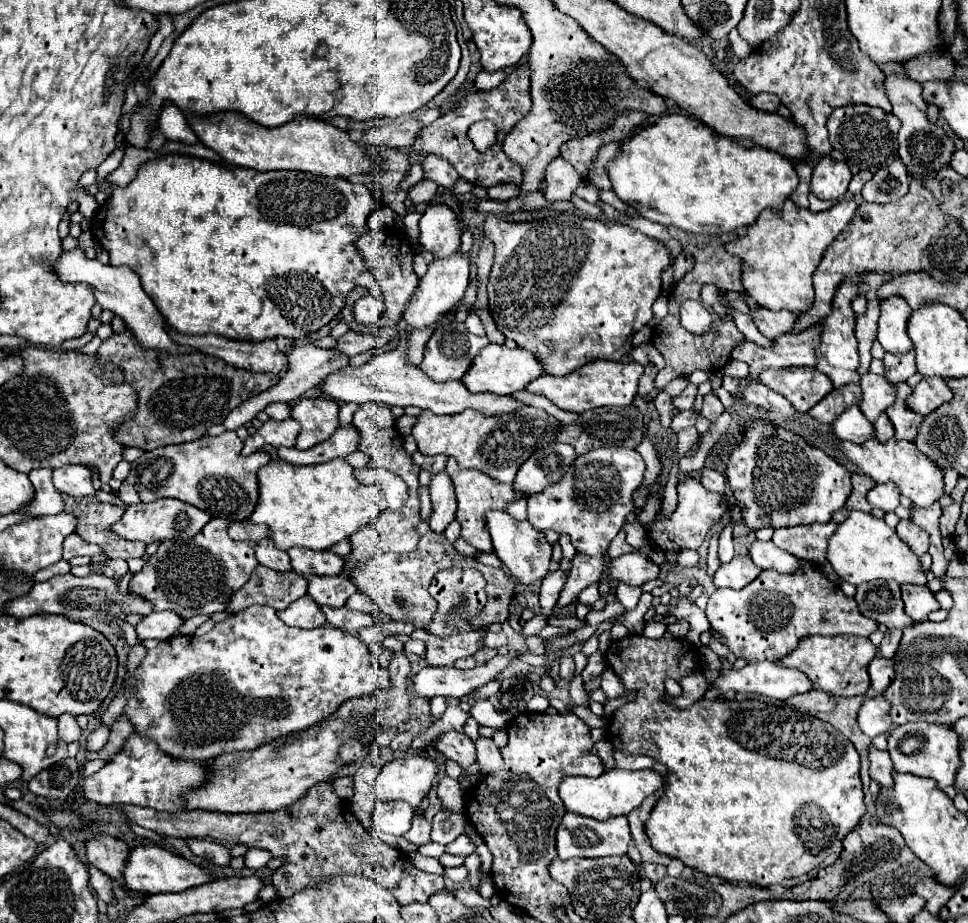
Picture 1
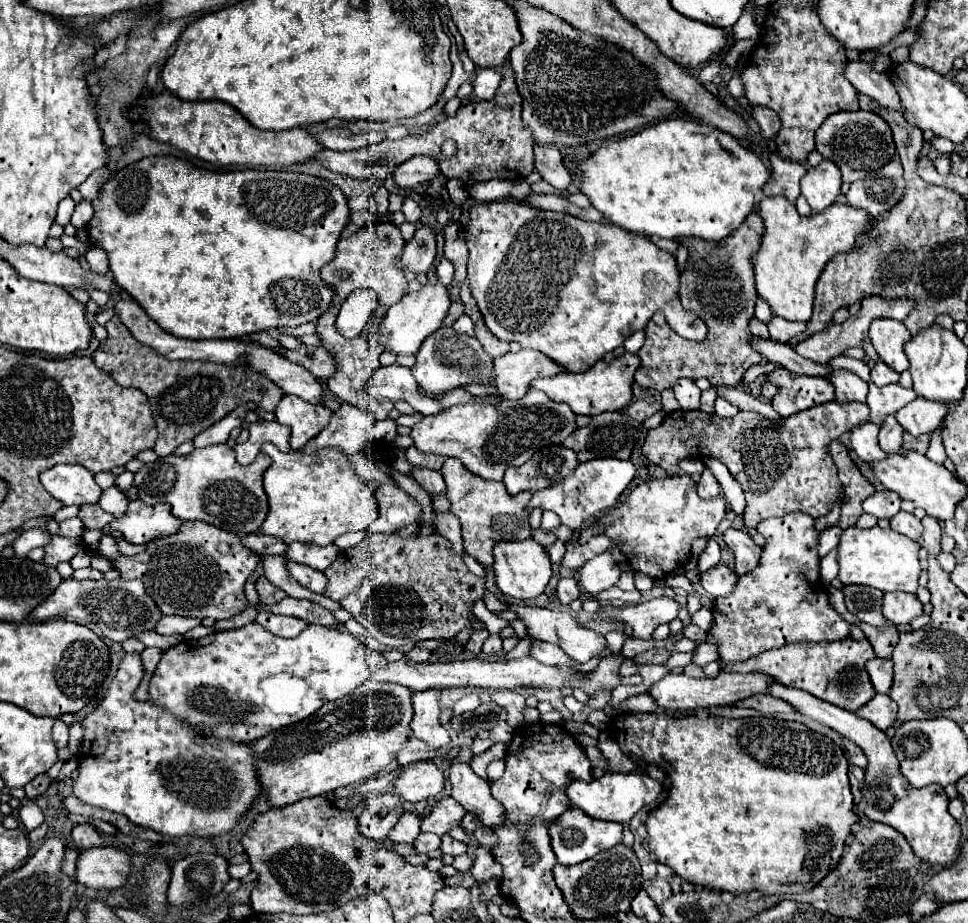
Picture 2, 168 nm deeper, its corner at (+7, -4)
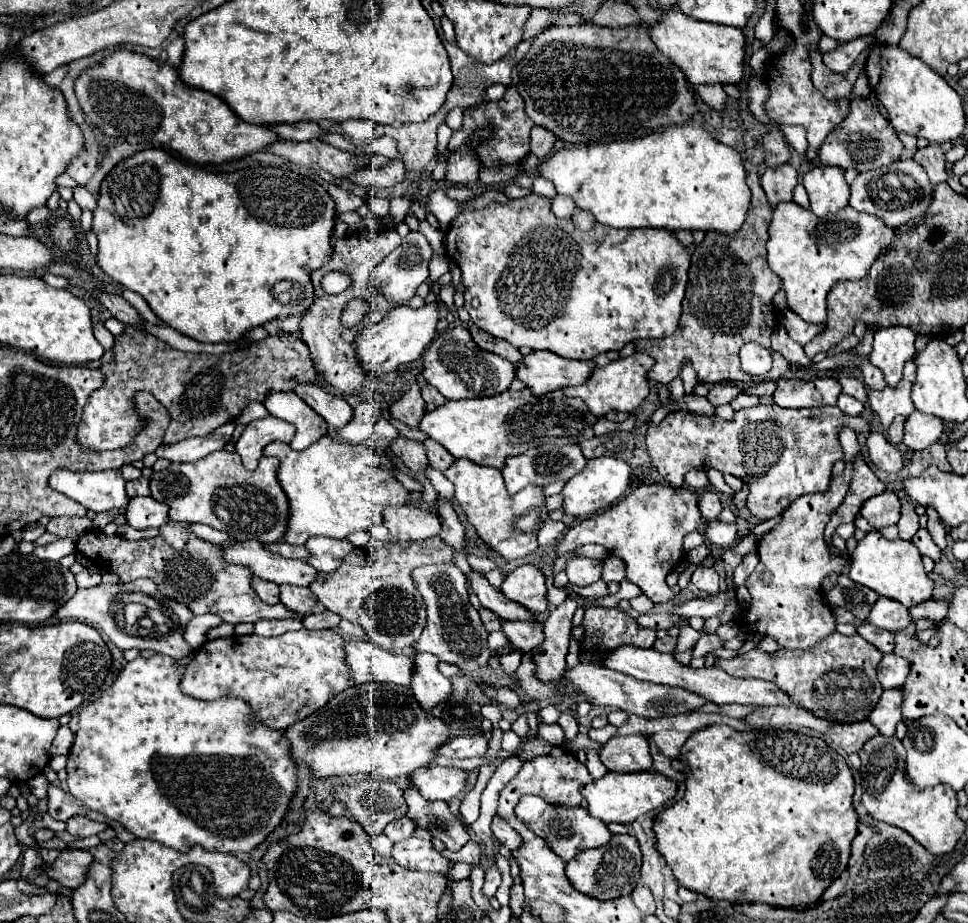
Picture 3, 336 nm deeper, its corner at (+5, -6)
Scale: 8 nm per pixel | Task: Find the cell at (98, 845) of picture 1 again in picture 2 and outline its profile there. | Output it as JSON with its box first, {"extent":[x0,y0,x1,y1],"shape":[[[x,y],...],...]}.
{"extent":[71,824,103,852],"shape":[[[77,824],[71,832],[71,838],[73,838],[79,852],[95,848],[95,846],[103,846],[101,834],[91,824]]]}

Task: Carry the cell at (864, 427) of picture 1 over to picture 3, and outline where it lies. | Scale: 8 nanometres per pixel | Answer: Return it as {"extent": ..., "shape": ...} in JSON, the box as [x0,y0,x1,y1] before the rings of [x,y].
{"extent":[867,432,903,472],"shape":[[[871,432],[867,438],[867,448],[871,454],[873,464],[883,472],[901,472],[903,470],[903,456],[883,434]]]}

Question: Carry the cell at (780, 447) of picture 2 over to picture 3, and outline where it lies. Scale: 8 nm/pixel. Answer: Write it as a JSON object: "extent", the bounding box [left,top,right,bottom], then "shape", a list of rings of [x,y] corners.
{"extent":[645,404,871,520],"shape":[[[759,404],[755,408],[745,408],[733,414],[731,420],[723,420],[719,416],[695,416],[689,412],[671,412],[657,426],[647,424],[645,444],[647,452],[653,460],[653,466],[659,474],[673,486],[685,486],[685,474],[693,468],[709,470],[715,468],[719,472],[729,472],[741,478],[749,486],[747,508],[759,520],[769,520],[777,514],[783,514],[787,506],[811,492],[827,490],[831,482],[831,468],[837,460],[843,458],[843,448],[839,444],[839,428],[849,426],[855,432],[869,432],[871,424],[863,416],[847,416],[837,406],[821,406],[821,408],[779,408],[773,404]]]}

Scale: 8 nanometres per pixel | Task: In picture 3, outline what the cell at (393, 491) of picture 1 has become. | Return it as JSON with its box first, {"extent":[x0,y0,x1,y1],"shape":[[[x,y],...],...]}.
{"extent":[369,504,441,542],"shape":[[[405,504],[387,508],[383,512],[383,524],[371,526],[369,530],[381,542],[409,542],[439,536],[441,522],[435,514]]]}

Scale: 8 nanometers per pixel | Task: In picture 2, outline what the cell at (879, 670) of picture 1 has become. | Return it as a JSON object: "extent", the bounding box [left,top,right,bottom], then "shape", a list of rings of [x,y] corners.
{"extent":[867,658,893,694],"shape":[[[873,658],[867,662],[867,672],[877,694],[887,694],[893,680],[893,662],[883,658]]]}

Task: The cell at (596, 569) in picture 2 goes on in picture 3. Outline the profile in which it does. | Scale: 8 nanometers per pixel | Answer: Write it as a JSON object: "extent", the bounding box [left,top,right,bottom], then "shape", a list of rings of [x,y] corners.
{"extent":[565,554,601,586],"shape":[[[573,554],[571,558],[567,558],[565,572],[571,584],[589,586],[601,578],[601,562],[581,554]]]}

